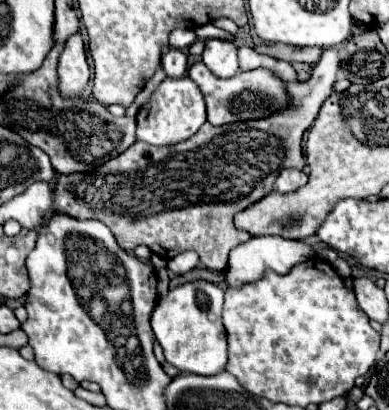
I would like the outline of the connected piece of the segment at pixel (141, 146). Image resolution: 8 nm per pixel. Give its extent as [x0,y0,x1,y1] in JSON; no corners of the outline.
[55,48,339,270]

